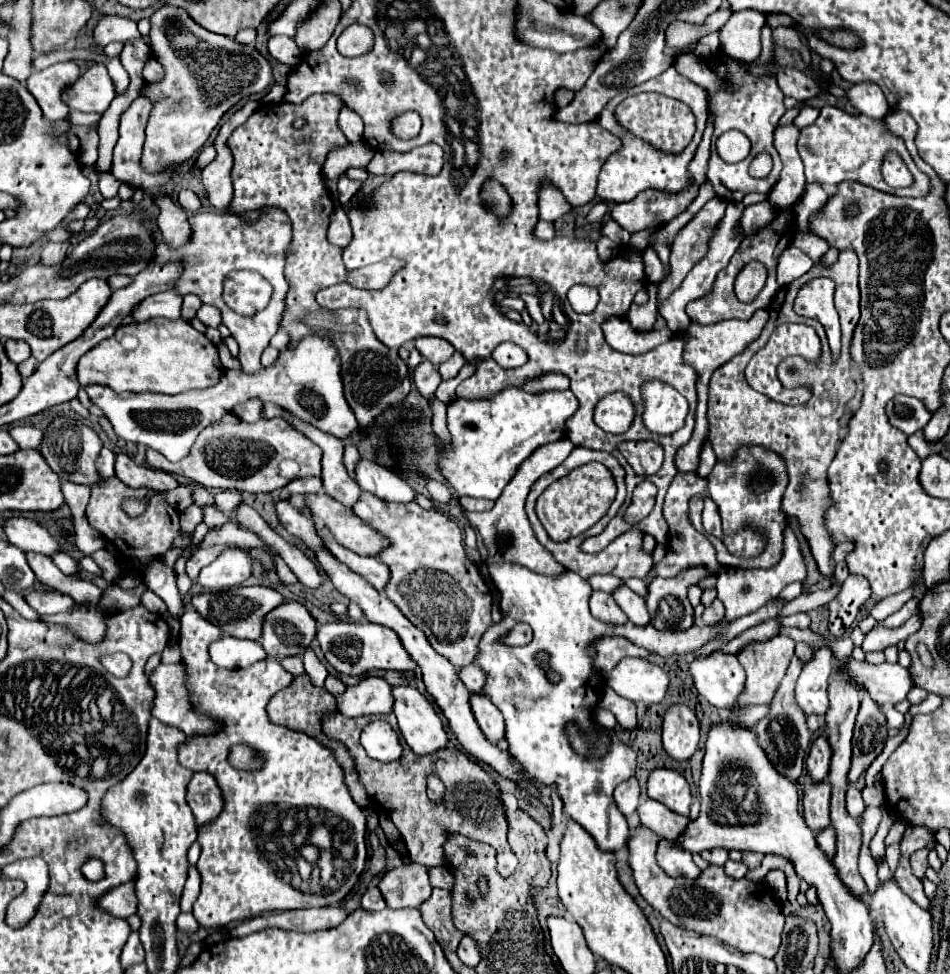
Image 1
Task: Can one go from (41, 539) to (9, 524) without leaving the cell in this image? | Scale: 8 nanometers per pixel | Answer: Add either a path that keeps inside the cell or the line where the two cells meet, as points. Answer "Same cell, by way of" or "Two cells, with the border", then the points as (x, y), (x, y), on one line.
Same cell, by way of (17, 524)

